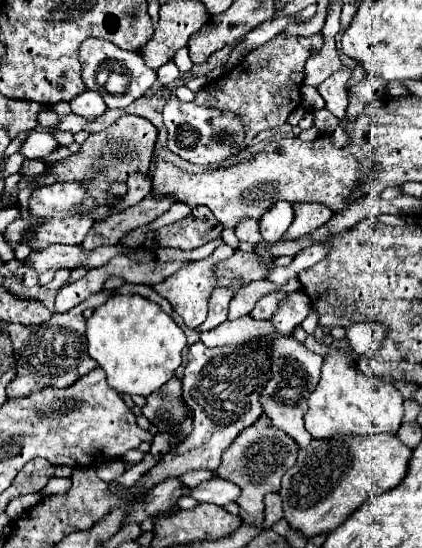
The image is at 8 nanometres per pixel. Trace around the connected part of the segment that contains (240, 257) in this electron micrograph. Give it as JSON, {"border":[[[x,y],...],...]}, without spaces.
{"border":[[[238,249],[234,253],[234,257],[230,259],[230,263],[224,263],[224,265],[218,265],[214,275],[218,279],[218,285],[226,287],[230,285],[232,281],[242,281],[244,285],[256,281],[256,279],[264,279],[264,275],[268,273],[266,267],[262,267],[260,263],[256,265],[256,259],[254,259],[255,253],[248,253]]]}

